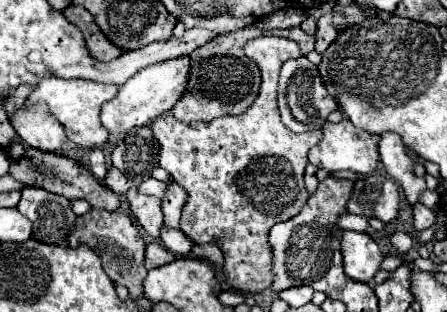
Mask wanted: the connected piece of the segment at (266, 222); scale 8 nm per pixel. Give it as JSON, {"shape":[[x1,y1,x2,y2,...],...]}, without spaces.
{"shape":[[258,37,258,39,252,39,246,43,244,47,246,55,250,59,256,61,260,73,262,73,262,85,260,85,260,93,256,97,256,101,242,113,242,115,236,115,236,117,220,117,216,121,210,121,210,123,192,123,192,125,182,125,180,121,176,121,172,115,162,115,162,117,156,117,152,121,152,135,156,137,156,141,160,143,160,159,158,159,158,165,162,169,166,169,170,173,170,177,188,193,188,201,182,209,182,219,180,219,180,229,198,245,202,243,210,243,210,245,220,245,222,253,224,253,224,285,228,289,234,289,234,291,242,291,242,293,260,293,264,289,270,287,272,283,272,251,270,251,270,245,268,245,268,231,272,229,272,225,280,223,280,221,286,221,290,217,294,217,302,205,306,203,308,199,308,191,304,187,304,167,308,163,308,151,314,147,314,139,316,143,320,141,322,137,322,131,306,131,306,133,292,133,288,131,282,121,280,121,280,115,278,115,278,107,276,107,276,83,278,83,278,71,282,67,284,61,292,59,292,57,300,57,302,51,298,47,296,41,290,41,290,39,282,39,282,37]]}

